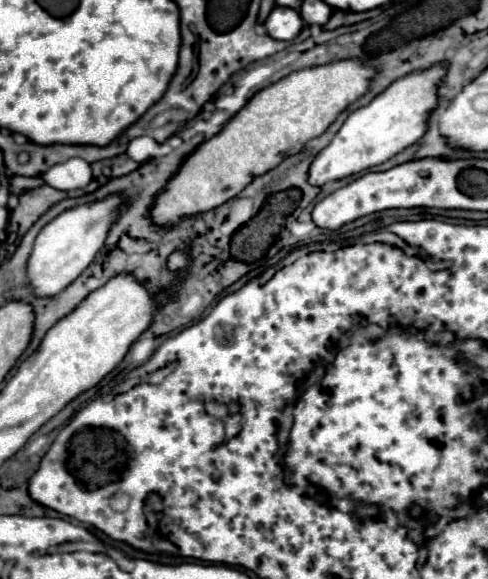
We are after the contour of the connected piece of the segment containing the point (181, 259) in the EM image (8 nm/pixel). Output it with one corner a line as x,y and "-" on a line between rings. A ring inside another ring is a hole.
177,251
177,253
173,253
173,255
169,257
169,269
171,269
171,271
183,269
183,267
187,267
187,265
189,265
189,259
187,259
187,253
183,253
183,251

